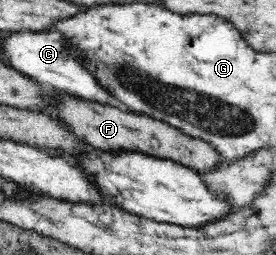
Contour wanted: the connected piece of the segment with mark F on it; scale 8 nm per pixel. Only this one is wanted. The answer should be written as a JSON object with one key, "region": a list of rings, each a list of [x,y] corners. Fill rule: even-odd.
{"region":[[[58,91],[55,105],[50,110],[46,110],[46,113],[59,118],[78,138],[99,152],[146,154],[151,158],[176,162],[195,170],[200,175],[202,172],[218,170],[222,166],[222,162],[227,161],[210,143],[201,138],[192,138],[181,130],[150,118],[148,115],[123,112],[112,105],[83,101],[78,97],[68,95],[68,93]]]}

